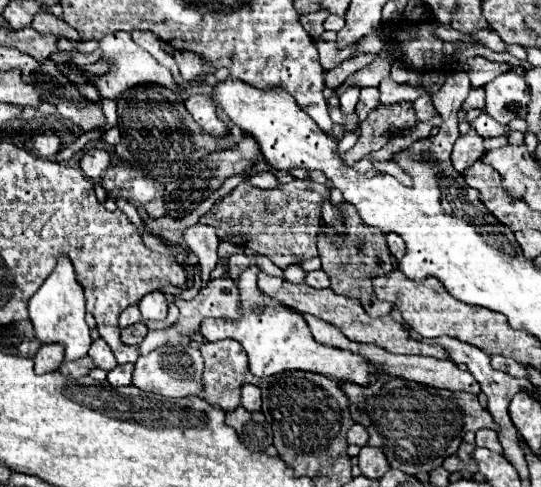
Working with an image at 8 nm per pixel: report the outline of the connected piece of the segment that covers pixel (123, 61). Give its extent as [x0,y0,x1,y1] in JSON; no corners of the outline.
[92,32,184,98]

